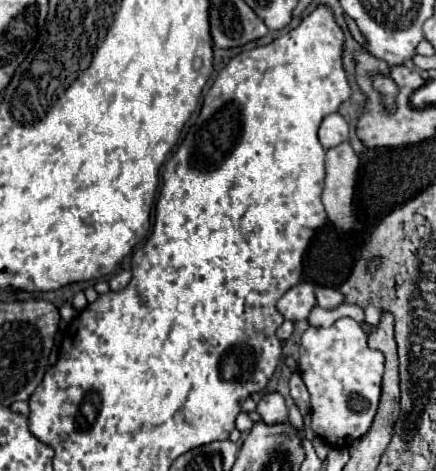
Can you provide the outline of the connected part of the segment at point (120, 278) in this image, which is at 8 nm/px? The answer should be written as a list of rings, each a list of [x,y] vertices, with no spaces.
[[[119,271],[117,275],[113,275],[113,277],[109,279],[111,291],[121,291],[121,289],[129,283],[129,279],[131,279],[131,271]]]

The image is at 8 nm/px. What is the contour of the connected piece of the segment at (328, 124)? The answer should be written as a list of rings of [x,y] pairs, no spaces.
[[[331,113],[323,119],[319,129],[319,141],[325,149],[335,147],[343,141],[349,141],[349,125],[339,113]]]

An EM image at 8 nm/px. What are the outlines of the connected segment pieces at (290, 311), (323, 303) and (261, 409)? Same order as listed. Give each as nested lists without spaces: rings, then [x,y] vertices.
[[[299,283],[293,289],[289,289],[279,301],[277,309],[283,313],[289,321],[303,321],[307,319],[309,311],[315,307],[315,293],[311,283]]]
[[[319,287],[317,289],[317,305],[323,309],[335,309],[343,303],[343,293],[331,287]]]
[[[269,393],[265,395],[259,405],[257,405],[257,413],[263,417],[263,421],[267,425],[279,425],[279,423],[287,423],[287,407],[285,401],[279,393]]]

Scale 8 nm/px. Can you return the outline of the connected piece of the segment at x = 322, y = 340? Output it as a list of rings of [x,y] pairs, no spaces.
[[[341,317],[327,329],[309,327],[299,353],[299,375],[311,395],[311,429],[329,445],[348,448],[373,423],[381,397],[383,355],[367,347],[363,327],[351,317]]]

